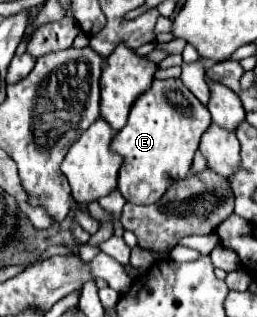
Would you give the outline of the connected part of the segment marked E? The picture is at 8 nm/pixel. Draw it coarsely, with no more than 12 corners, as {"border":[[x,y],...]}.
{"border":[[155,79],[111,143],[117,189],[155,203],[187,177],[211,115]]}

